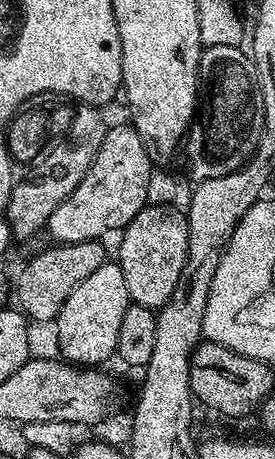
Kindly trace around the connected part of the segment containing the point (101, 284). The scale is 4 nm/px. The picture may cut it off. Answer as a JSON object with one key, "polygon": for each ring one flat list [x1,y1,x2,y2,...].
{"polygon":[[109,259,98,271,82,279,82,283,70,291,70,299,62,303,62,311,54,322,59,356,77,367,100,367,108,356,115,354,122,315,126,315,129,304,122,267]]}

